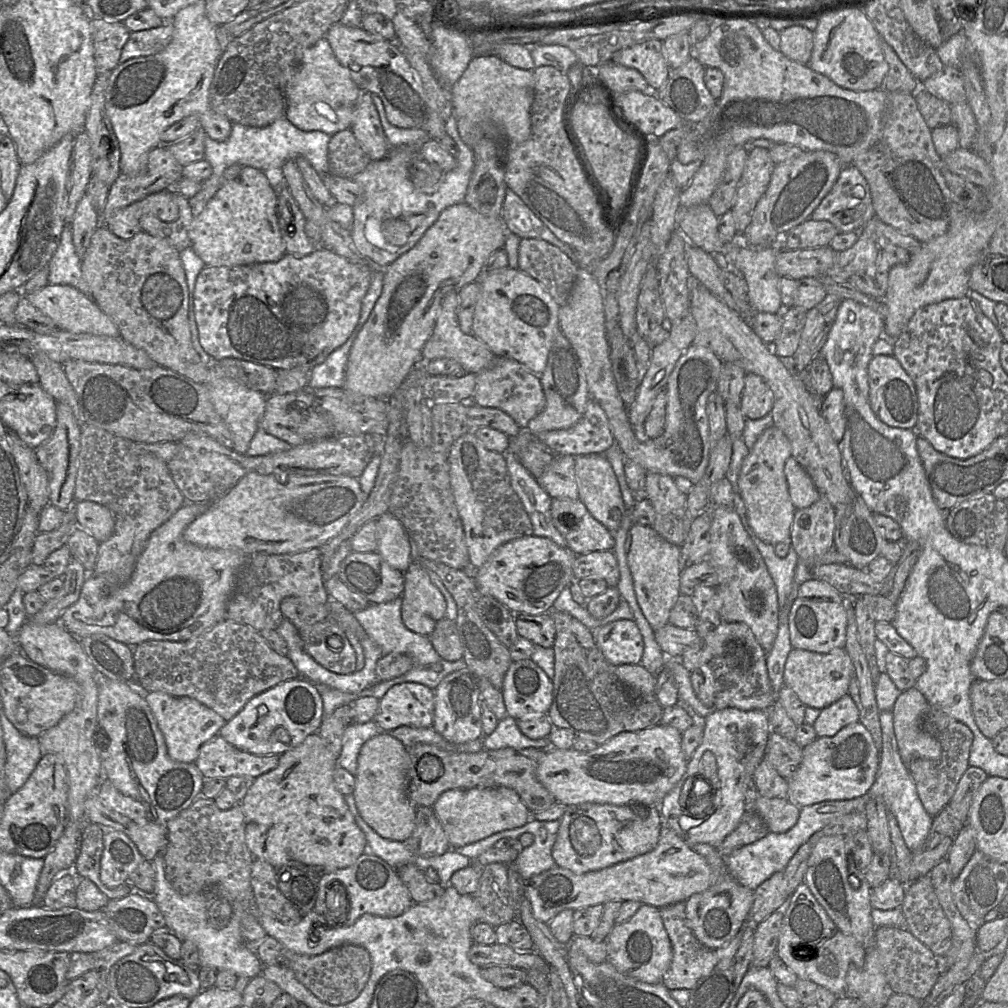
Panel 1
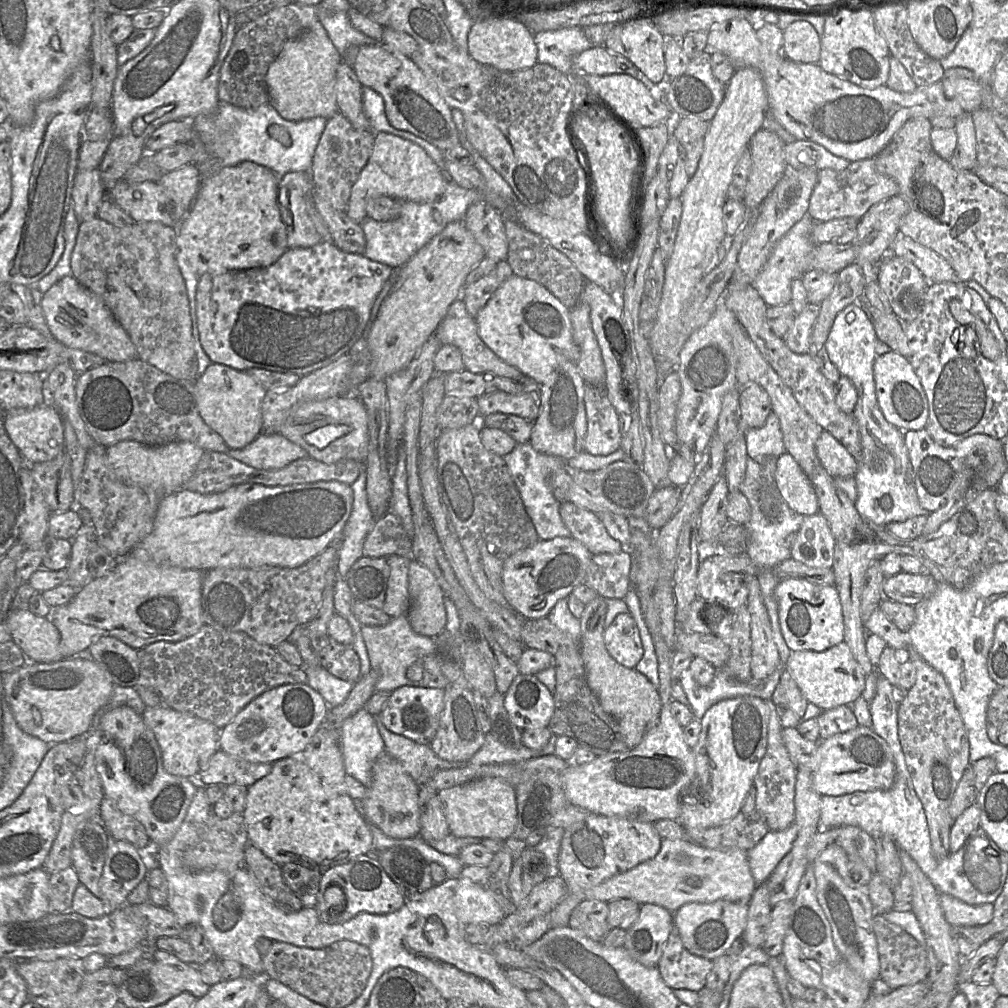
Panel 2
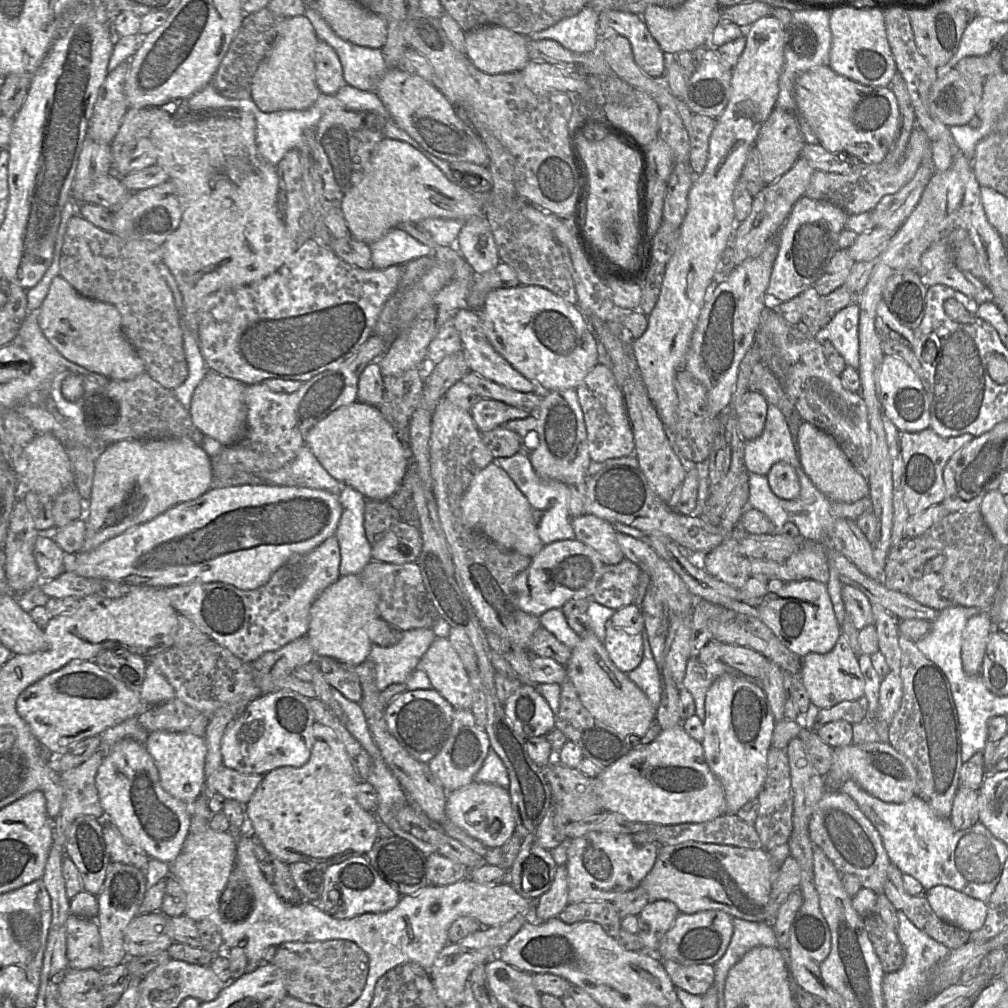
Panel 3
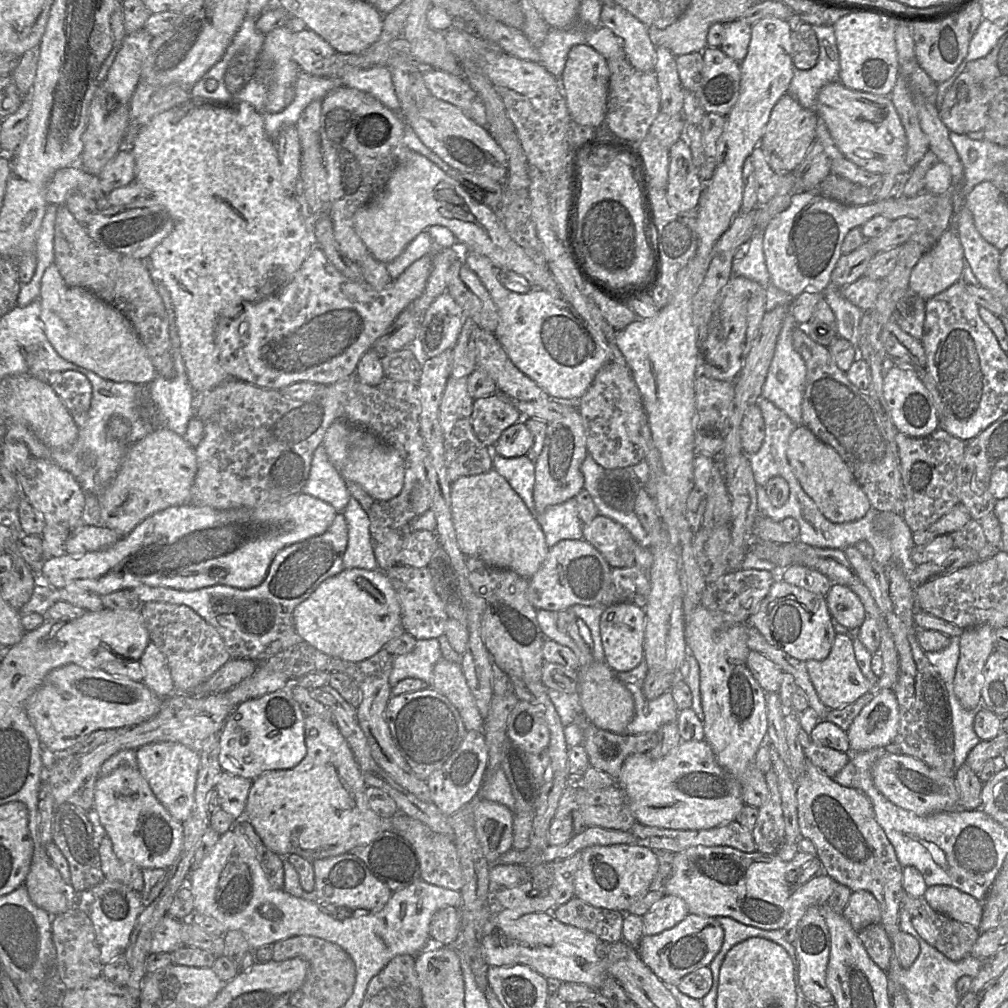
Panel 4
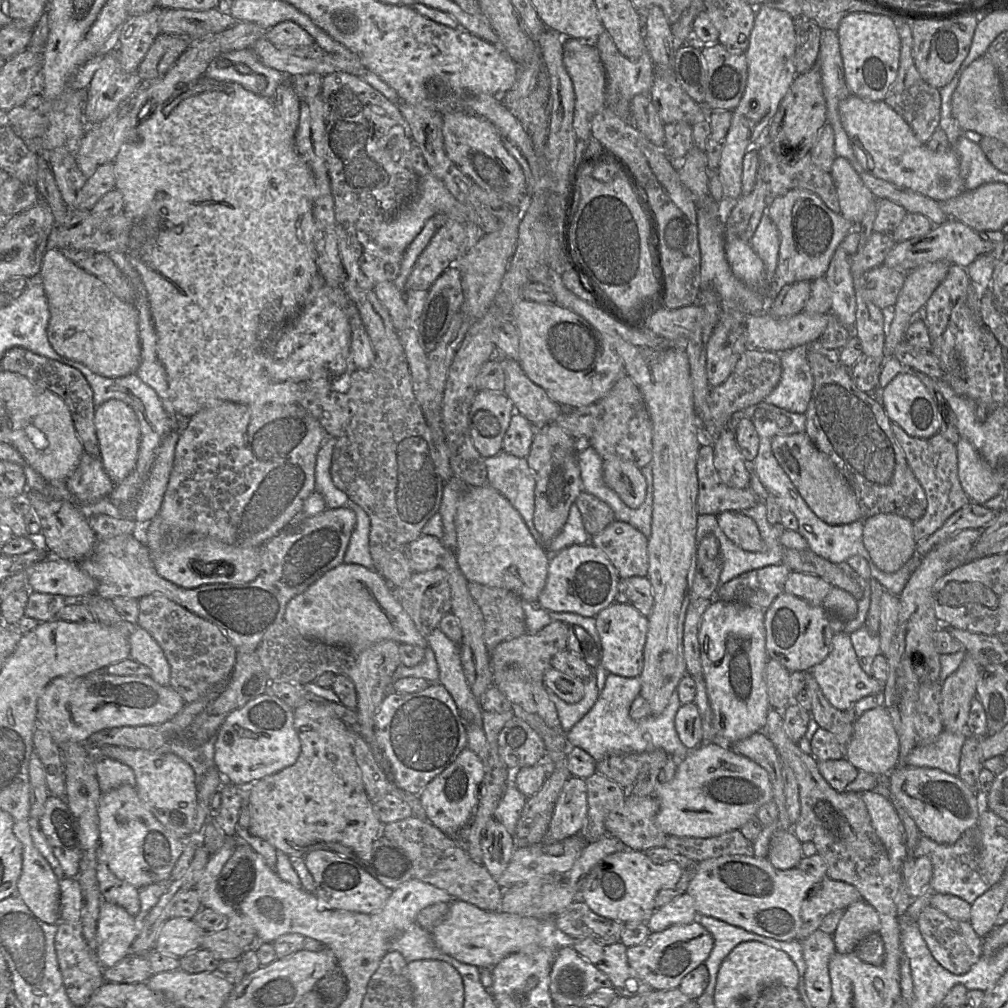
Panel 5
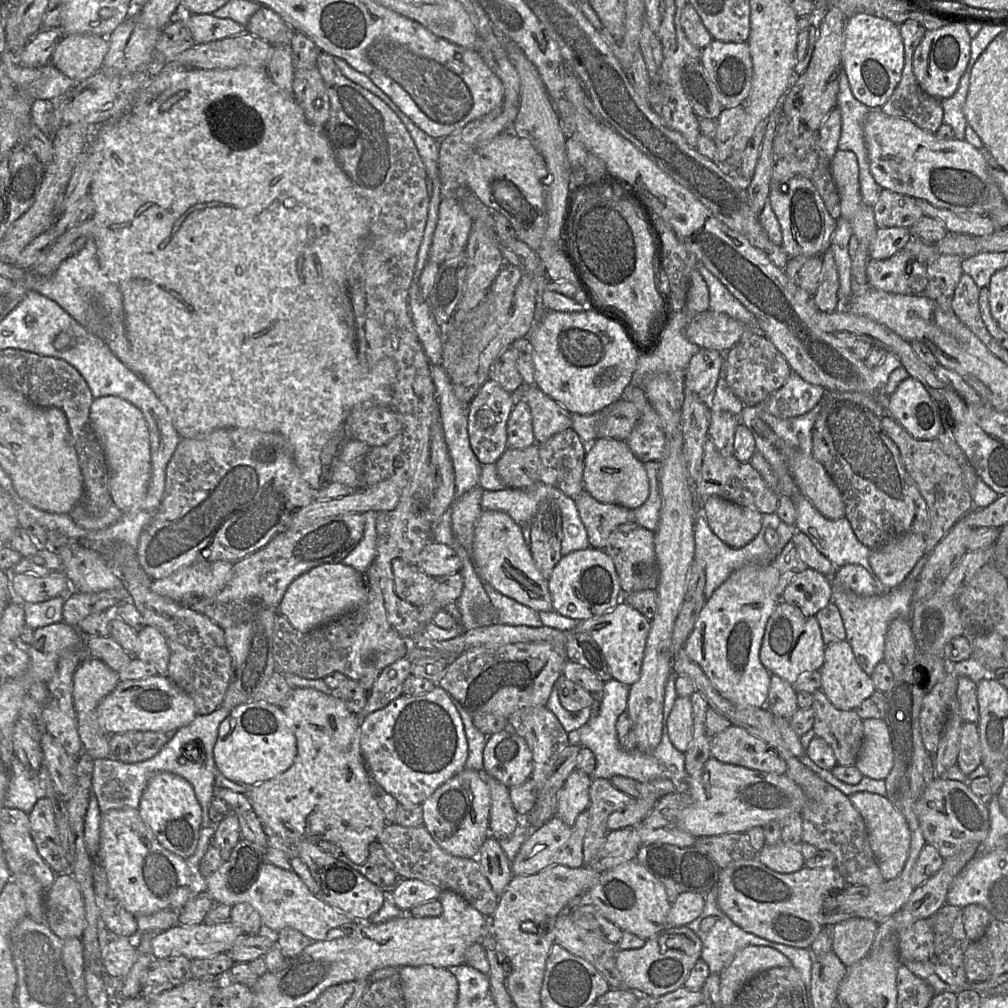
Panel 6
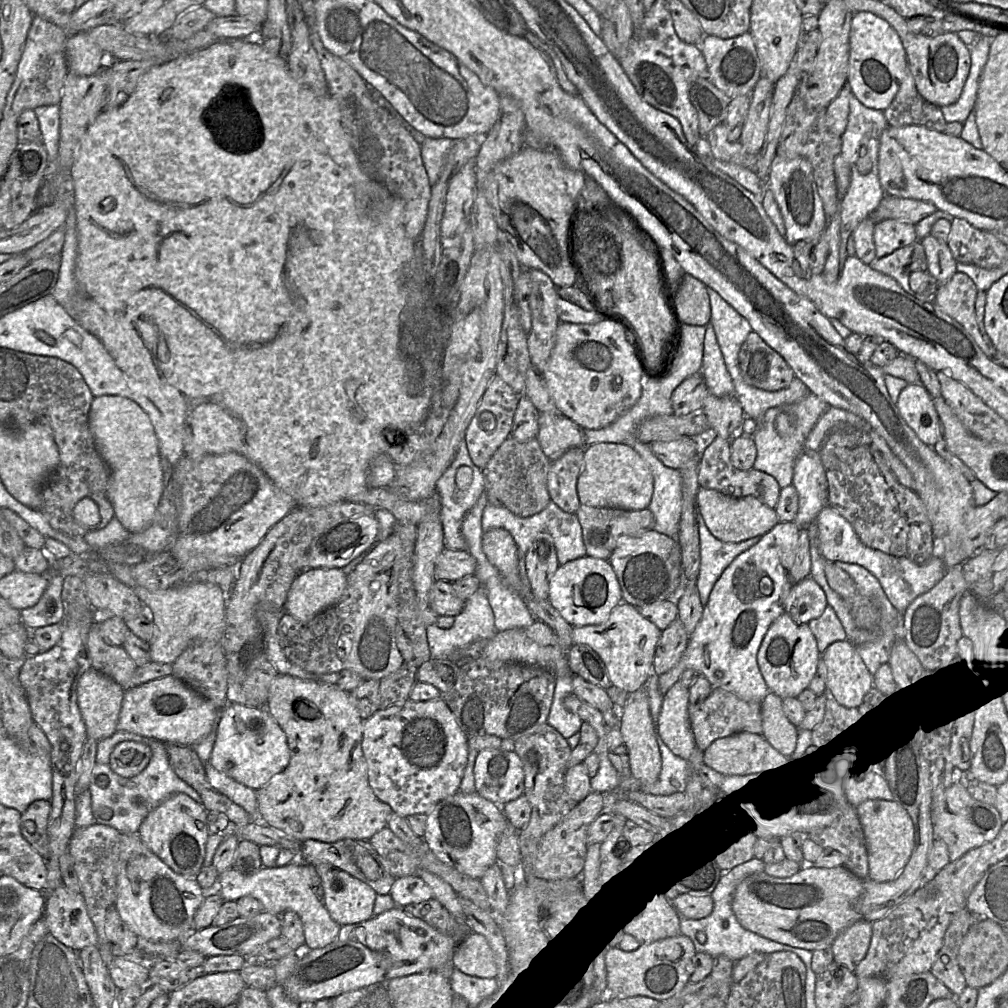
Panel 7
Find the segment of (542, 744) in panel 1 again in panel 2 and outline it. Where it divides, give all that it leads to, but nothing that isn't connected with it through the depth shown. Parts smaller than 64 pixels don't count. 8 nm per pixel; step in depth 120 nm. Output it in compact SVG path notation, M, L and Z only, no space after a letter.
M487 733L485 735L485 741L482 747L475 753L475 755L468 760L467 762L456 762L456 763L467 763L469 765L473 766L480 766L480 765L486 765L486 764L492 764L492 763L516 763L520 761L529 760L532 758L541 757L544 755L551 755L555 754L555 745L557 741L558 735L555 735L554 733L551 733L550 740L548 744L540 749L540 750L533 750L525 745L520 746L519 748L510 748L502 743L500 743L493 735L492 733Z

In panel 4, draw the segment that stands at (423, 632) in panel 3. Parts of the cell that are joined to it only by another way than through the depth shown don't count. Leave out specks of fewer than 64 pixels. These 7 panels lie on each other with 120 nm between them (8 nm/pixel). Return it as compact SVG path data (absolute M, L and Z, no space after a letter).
M437 638L419 639L414 649L403 655L393 656L389 684L395 686L405 678L416 678L431 686L433 668L441 658L440 644Z

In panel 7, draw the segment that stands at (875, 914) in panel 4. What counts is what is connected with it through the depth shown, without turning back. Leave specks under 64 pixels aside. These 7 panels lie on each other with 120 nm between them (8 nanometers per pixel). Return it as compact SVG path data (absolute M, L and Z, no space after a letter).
M860 919L843 930L833 941L831 947L833 961L855 971L865 957L872 936L872 922Z

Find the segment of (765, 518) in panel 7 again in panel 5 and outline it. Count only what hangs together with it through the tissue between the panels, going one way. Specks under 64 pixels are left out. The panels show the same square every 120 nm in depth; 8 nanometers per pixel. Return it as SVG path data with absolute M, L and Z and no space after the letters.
M722 512L717 515L717 522L723 533L740 548L749 552L766 550L756 523L742 512Z

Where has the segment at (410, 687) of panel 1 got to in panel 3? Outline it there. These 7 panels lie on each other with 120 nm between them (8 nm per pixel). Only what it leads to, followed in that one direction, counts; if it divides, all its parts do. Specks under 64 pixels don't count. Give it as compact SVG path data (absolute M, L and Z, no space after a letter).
M435 689L405 690L385 707L384 717L390 733L416 760L428 764L445 743L454 708Z

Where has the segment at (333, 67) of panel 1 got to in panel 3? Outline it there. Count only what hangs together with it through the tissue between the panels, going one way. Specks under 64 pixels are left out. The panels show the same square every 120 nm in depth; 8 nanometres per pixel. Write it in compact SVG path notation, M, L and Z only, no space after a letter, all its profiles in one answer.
M305 16L281 19L276 37L266 57L254 75L251 98L260 110L305 110L311 107L321 94L315 81L314 52L319 39L311 21Z

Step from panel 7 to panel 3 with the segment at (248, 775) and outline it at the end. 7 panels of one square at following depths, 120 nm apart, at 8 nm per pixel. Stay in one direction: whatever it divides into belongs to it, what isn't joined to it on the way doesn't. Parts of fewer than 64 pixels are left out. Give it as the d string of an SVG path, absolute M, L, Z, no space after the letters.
M289 690L261 695L251 700L224 732L220 745L222 765L260 775L283 766L301 767L310 757L314 722L310 698Z

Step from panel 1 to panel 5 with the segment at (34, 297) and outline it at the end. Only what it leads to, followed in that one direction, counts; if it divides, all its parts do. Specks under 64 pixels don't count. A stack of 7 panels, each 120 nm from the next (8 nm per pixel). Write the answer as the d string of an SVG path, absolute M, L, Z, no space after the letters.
M57 249L45 252L40 279L50 312L47 335L59 355L109 378L137 374L142 348L138 312L133 305L118 297L102 280L74 264L63 251Z

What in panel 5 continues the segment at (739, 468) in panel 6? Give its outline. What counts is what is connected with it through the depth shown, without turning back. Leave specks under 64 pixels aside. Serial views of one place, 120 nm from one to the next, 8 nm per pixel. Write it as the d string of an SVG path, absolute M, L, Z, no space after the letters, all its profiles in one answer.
M703 443L697 458L698 495L696 508L698 514L718 515L725 511L741 512L754 507L759 499L748 487L737 489L726 485L714 465L714 447Z

